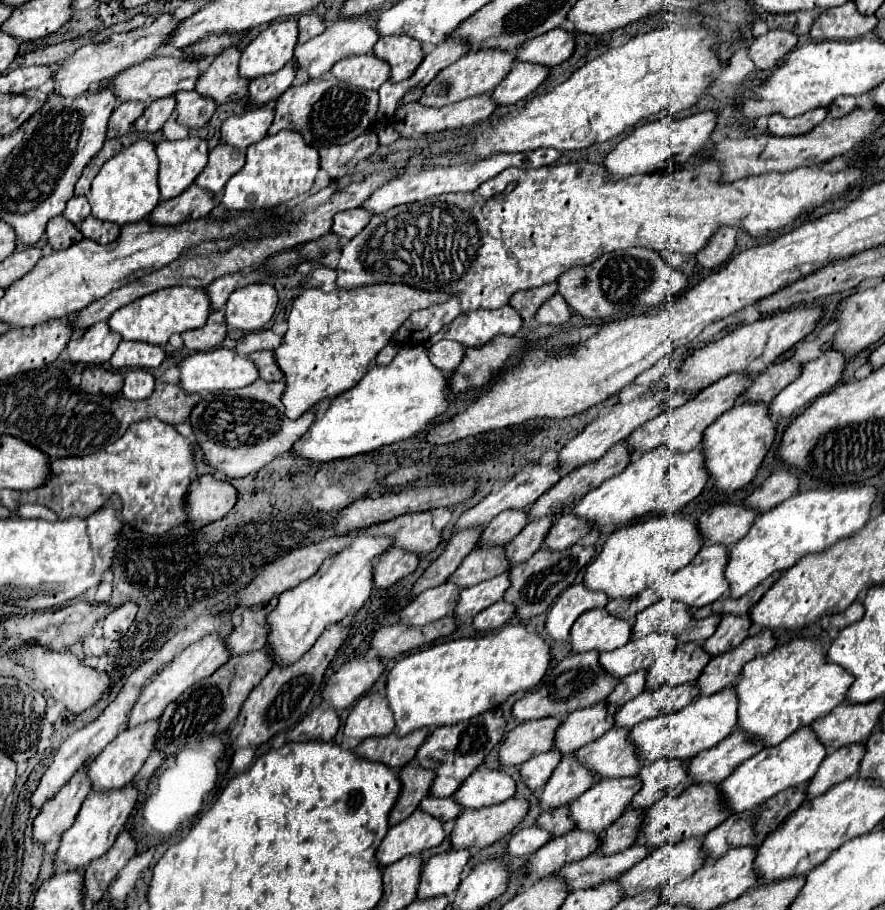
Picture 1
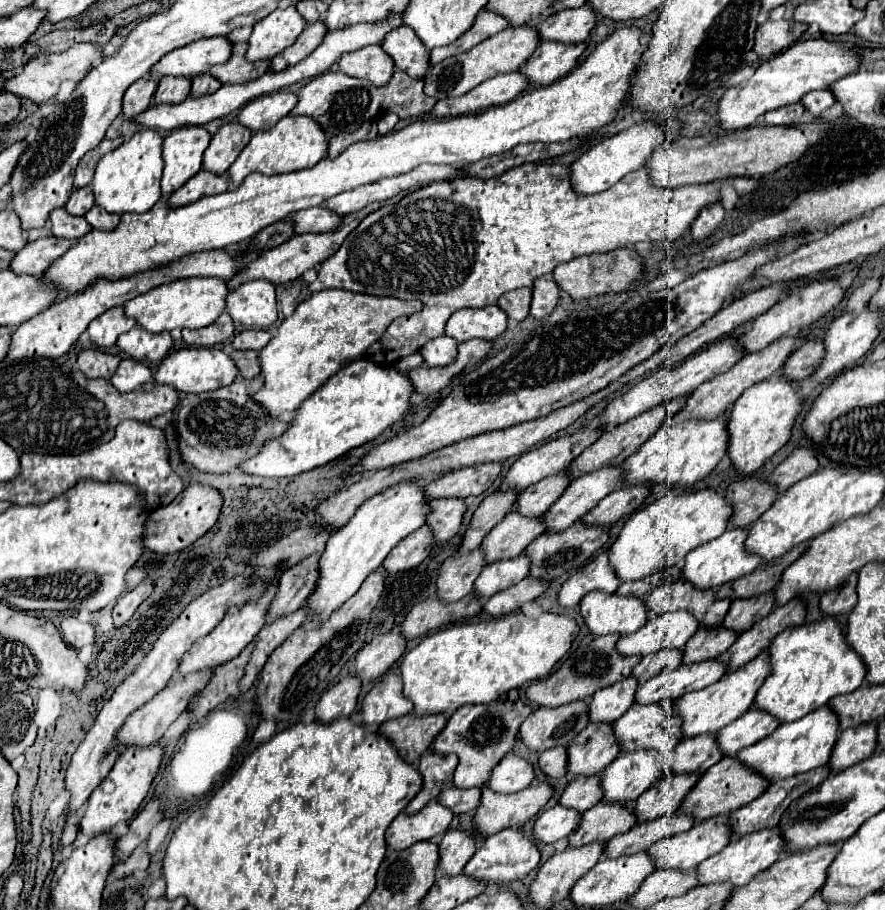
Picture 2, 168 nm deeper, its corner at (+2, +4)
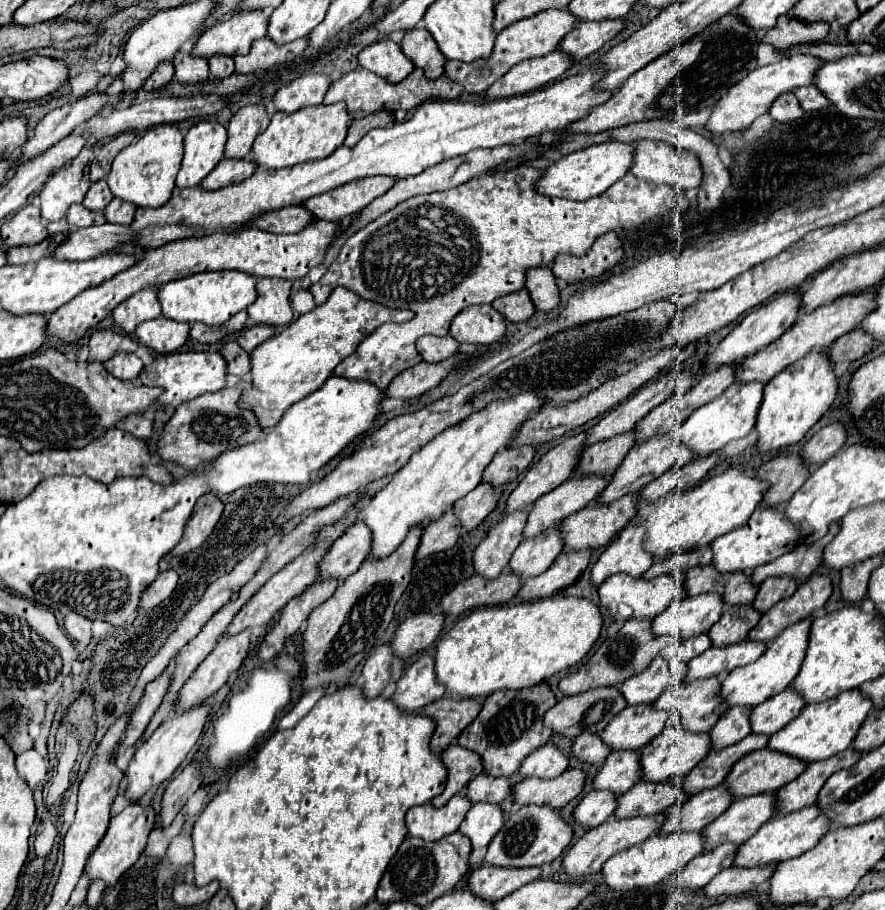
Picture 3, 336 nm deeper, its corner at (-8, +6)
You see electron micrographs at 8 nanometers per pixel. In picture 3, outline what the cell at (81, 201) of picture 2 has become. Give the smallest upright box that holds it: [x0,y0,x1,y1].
[84,180,114,212]

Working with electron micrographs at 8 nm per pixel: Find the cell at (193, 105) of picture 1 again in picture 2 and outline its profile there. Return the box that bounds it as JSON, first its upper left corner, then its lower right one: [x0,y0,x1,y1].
[190,74,222,98]

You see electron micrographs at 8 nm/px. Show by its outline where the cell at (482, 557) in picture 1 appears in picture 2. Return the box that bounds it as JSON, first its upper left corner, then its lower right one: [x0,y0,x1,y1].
[480,512,544,564]

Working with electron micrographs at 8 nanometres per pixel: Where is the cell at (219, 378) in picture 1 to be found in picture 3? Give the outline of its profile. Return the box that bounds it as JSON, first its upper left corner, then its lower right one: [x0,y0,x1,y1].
[138,352,224,406]

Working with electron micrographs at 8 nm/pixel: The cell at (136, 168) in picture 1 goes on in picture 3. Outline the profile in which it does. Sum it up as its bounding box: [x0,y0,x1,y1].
[106,124,184,208]

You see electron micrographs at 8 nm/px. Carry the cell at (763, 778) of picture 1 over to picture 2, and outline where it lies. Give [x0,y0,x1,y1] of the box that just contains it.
[738,706,838,782]

